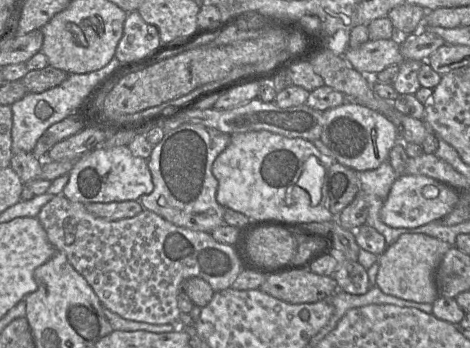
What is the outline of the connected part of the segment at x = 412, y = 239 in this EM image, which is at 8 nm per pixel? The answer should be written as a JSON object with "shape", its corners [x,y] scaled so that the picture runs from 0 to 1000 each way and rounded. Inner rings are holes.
{"shape":[[[857,672],[804,739],[800,819],[819,845],[889,871],[919,874],[934,853],[926,782],[957,713],[955,698],[906,672]]]}

